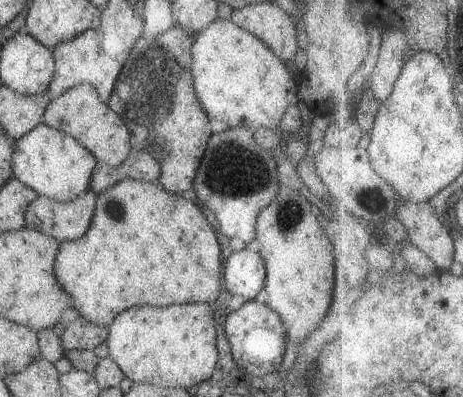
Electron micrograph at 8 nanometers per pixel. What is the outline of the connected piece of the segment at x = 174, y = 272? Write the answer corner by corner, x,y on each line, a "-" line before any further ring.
123,178
115,185
104,189
102,192
96,194
95,211
91,218
91,223
87,231
76,240
65,240
58,242
58,250
54,257
54,276
62,290
65,290
72,299
72,307
77,310
79,316
86,319
89,323
94,323
98,326
108,327
108,325
123,311
124,309
133,306
168,306
171,304
186,304
197,302
212,302
217,299
219,289
221,289
221,248
217,242
217,235
211,229
207,219
203,217
201,209
177,194
165,191
156,181
144,182
141,180
134,180
131,178

